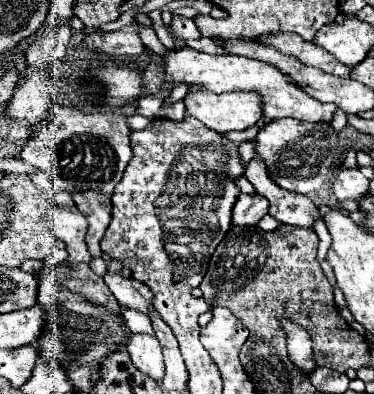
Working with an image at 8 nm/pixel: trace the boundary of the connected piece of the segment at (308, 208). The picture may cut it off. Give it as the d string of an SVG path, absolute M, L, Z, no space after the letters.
M254 153L254 159L246 165L244 177L254 185L256 193L264 195L270 201L270 215L286 225L294 227L310 227L314 229L314 223L320 221L320 211L312 203L308 195L300 195L294 191L286 191L266 175L266 163L258 159Z

